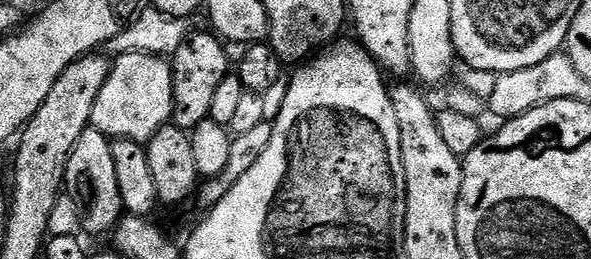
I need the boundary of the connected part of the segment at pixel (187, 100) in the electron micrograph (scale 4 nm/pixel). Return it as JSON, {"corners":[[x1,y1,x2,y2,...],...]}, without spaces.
{"corners":[[188,32,187,38,177,47,177,51,170,58,169,64,173,83,175,84,175,106,171,112,171,121,178,129,192,130,197,123,210,118,210,108,213,104,213,95,221,81,229,74,229,62,225,55,225,44,214,32]]}

